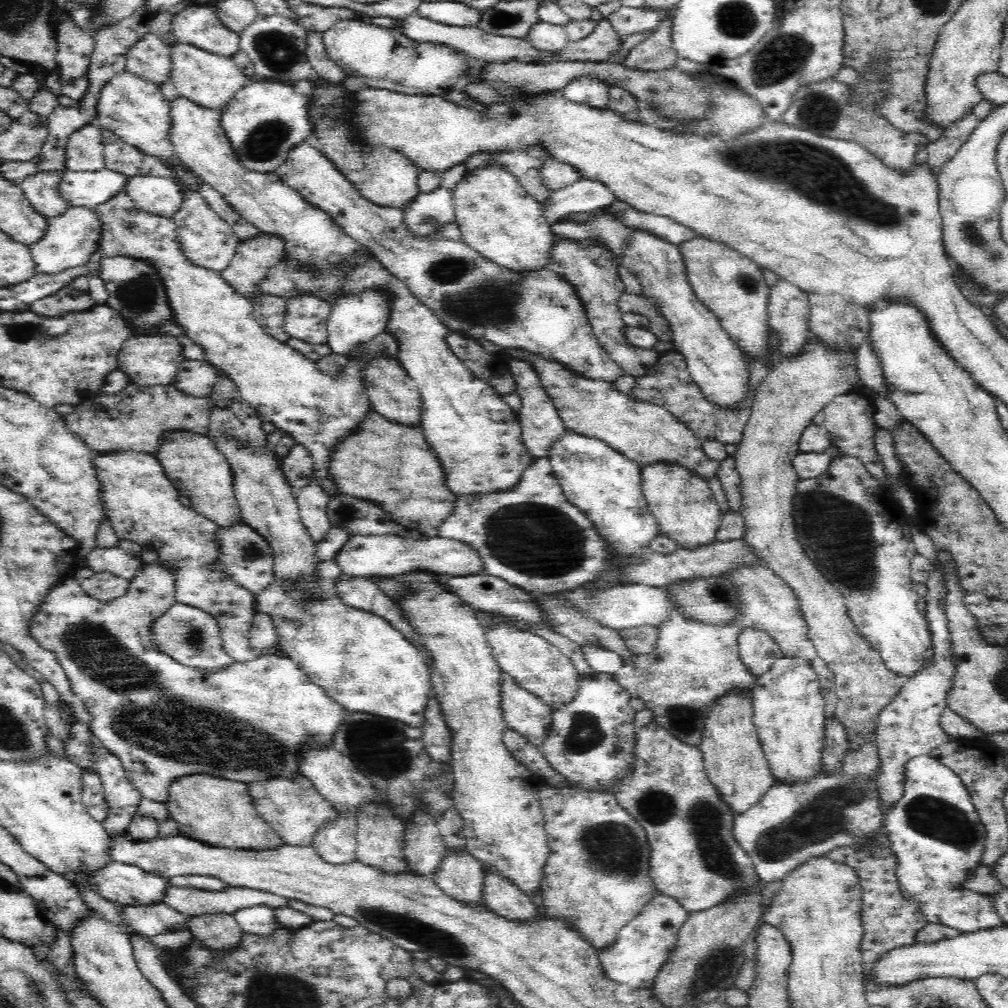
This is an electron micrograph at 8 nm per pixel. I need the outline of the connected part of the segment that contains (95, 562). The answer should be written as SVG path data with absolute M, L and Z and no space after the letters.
M94 548L84 559L84 566L92 572L111 572L130 580L139 569L139 558L131 558L116 548Z

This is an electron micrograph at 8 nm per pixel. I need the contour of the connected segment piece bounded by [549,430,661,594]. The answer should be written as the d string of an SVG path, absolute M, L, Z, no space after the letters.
M568 430L549 458L566 498L586 516L605 544L605 565L582 585L582 591L602 594L612 588L638 585L638 580L630 579L634 564L642 563L642 556L648 554L646 550L651 550L650 544L661 534L644 495L643 470L607 444Z

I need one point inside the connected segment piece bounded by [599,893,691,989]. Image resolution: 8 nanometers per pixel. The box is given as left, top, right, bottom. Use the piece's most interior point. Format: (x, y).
(644, 946)

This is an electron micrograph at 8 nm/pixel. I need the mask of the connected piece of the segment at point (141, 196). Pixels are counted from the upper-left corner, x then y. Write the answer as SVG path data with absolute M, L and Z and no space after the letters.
M136 176L128 182L127 196L135 203L137 208L156 216L171 218L184 207L187 194L183 186L173 178L166 176Z

